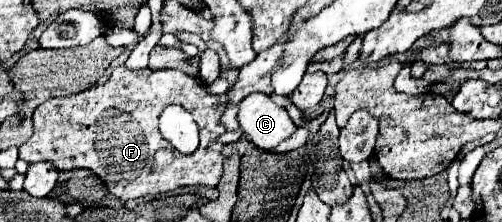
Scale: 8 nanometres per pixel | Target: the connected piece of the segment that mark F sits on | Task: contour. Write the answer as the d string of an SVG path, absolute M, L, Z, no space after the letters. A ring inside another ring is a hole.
M119 66L107 82L69 98L49 98L43 102L33 114L33 136L19 146L19 158L31 164L51 162L59 172L89 168L123 202L147 194L171 192L181 186L215 188L223 174L223 156L209 152L207 146L225 132L221 124L225 108L219 106L227 102L225 94L209 94L201 78L177 70L127 70ZM169 104L181 104L195 116L199 126L201 144L189 156L177 152L159 132L159 116ZM109 110L121 114L107 114Z

